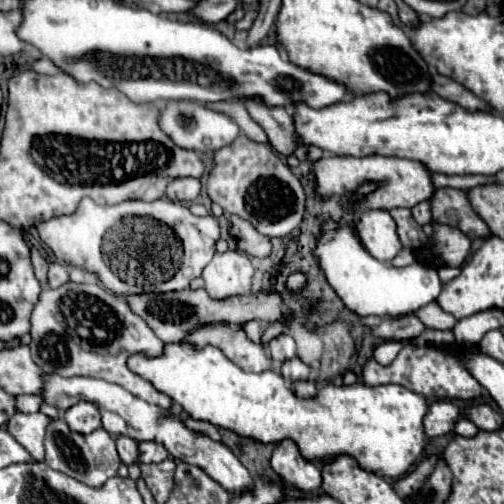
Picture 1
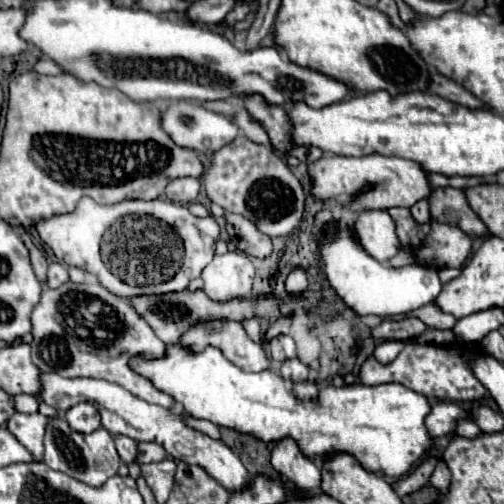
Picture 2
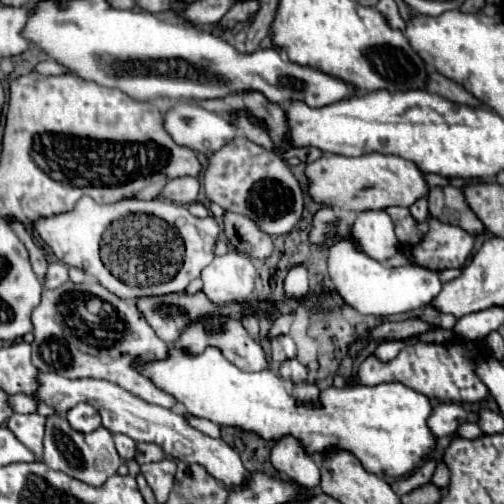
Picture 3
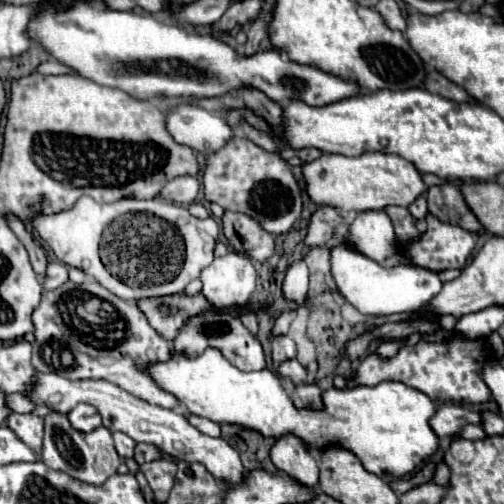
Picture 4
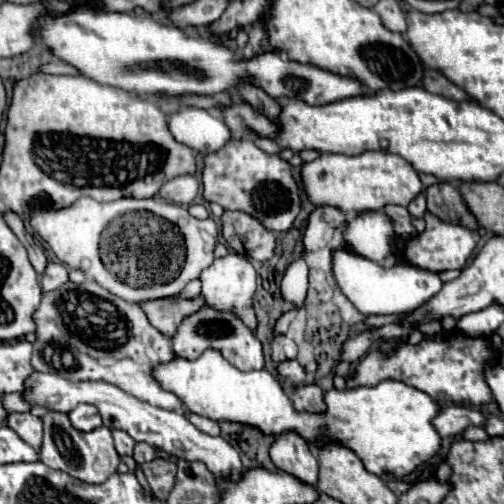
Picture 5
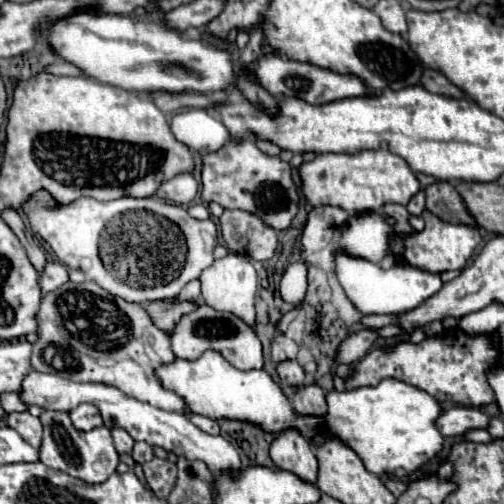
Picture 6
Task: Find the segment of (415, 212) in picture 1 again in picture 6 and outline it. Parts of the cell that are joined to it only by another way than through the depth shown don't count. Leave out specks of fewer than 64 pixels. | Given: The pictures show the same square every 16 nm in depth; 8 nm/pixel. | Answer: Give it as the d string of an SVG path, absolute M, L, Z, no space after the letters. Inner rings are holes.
M420 190L410 202L408 202L408 212L412 214L412 216L422 216L422 212L426 210L426 200L424 200L424 192Z

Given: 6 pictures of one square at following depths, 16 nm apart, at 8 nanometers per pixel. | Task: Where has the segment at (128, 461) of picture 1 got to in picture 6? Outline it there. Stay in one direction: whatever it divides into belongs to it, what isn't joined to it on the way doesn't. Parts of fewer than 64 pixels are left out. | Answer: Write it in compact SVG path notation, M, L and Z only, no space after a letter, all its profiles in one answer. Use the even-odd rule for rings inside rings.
M112 428L112 438L114 438L114 448L118 450L118 454L132 454L134 440L126 430Z

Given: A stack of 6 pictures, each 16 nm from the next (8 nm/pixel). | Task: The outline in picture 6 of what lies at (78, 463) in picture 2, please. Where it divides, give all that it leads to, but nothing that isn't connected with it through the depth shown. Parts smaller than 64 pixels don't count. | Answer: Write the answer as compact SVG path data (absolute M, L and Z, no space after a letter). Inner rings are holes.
M46 410L40 416L40 420L44 426L44 438L42 438L42 446L40 446L40 462L44 462L48 468L66 472L88 484L100 484L110 474L116 472L116 466L120 464L120 456L112 444L112 436L106 426L96 430L92 434L92 440L86 440L84 434L72 426L66 412Z

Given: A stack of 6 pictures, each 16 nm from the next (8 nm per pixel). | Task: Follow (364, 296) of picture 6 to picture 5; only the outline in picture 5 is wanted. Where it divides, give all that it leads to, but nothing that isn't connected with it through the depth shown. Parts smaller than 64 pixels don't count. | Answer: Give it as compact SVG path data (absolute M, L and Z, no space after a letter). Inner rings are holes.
M338 246L336 250L332 250L332 274L342 294L354 304L354 308L358 308L366 316L408 314L426 304L442 288L442 282L436 272L412 264L398 264L392 268L384 268L360 254L354 254L346 246Z

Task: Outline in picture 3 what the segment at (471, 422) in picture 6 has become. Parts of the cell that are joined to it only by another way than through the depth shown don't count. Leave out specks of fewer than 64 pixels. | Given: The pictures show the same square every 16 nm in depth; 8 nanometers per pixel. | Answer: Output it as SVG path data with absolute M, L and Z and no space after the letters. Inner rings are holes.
M436 404L426 424L434 436L450 436L456 434L458 424L464 420L476 422L474 412L462 408L460 404Z

